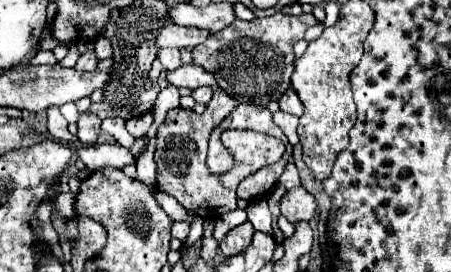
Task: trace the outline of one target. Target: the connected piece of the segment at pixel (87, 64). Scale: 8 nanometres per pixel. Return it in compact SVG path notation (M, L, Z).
M87 52L87 54L81 54L81 58L77 60L77 64L75 64L75 70L79 70L79 72L93 72L95 68L97 68L97 56L95 56L95 52Z

